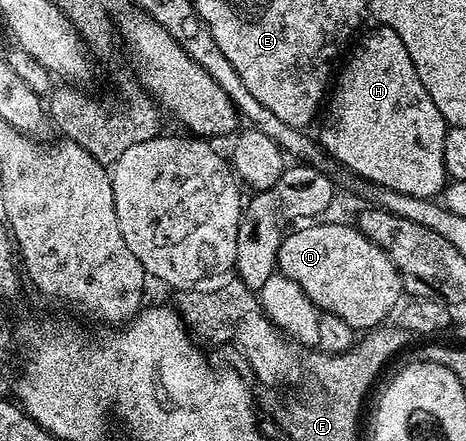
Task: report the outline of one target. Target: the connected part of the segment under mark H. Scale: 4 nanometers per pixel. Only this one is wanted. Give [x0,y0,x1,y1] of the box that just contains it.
[318,24,450,198]

